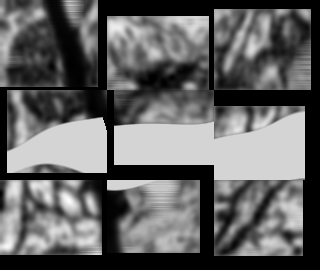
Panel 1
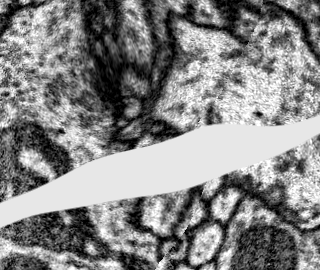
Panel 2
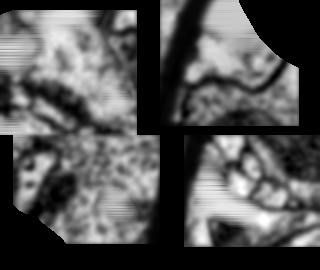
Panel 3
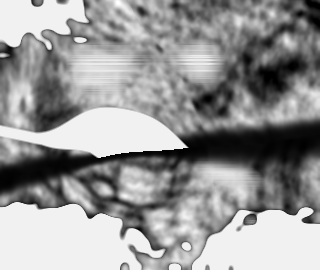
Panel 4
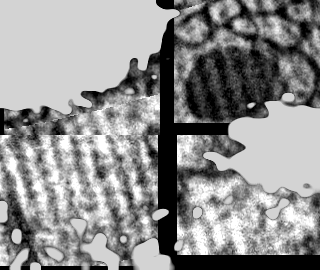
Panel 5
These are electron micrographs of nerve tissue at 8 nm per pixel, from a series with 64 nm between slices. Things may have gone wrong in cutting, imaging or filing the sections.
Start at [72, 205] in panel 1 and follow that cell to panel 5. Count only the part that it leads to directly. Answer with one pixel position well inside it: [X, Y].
[244, 25]

